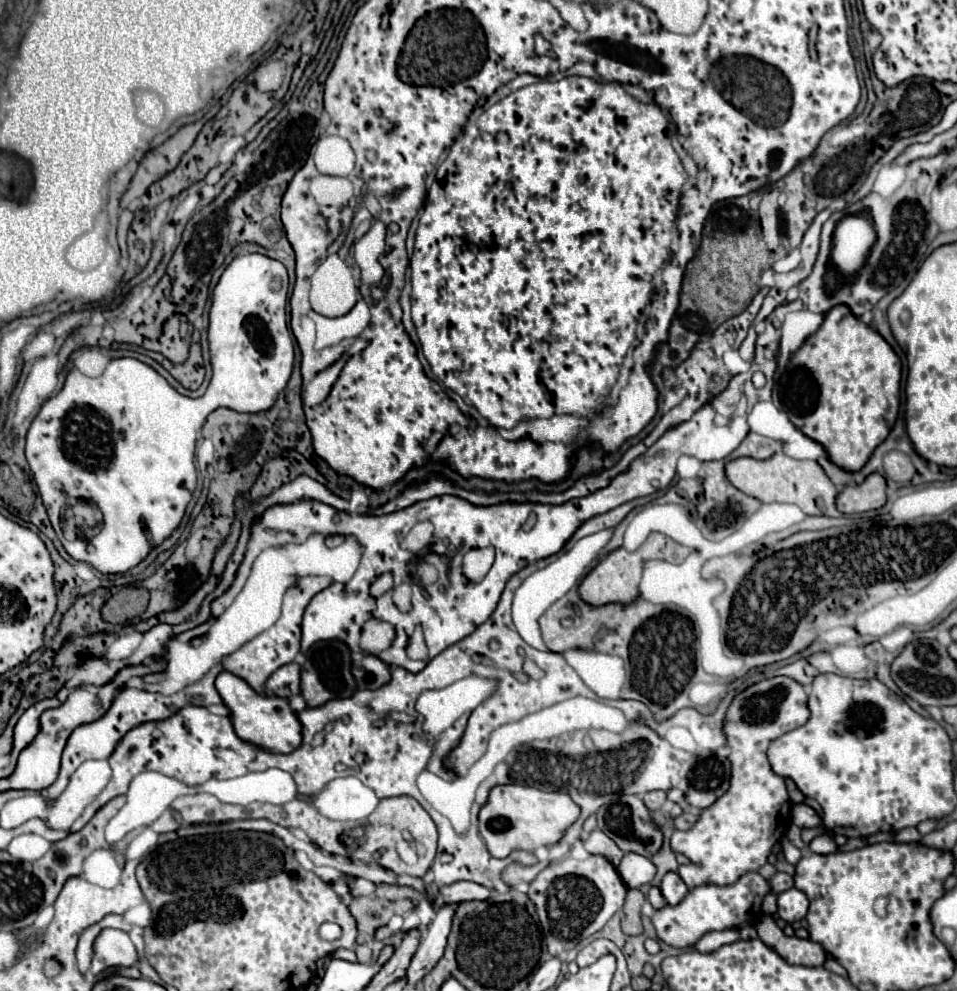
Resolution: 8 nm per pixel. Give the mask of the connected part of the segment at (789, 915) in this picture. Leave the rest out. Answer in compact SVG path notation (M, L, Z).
M789 889L777 895L777 907L779 907L779 917L787 923L801 921L807 915L809 909L809 899L803 891L799 889Z

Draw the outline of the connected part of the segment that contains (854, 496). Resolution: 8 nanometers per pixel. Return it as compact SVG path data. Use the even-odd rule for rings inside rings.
M879 473L869 475L861 485L847 487L843 493L837 495L837 509L841 513L865 513L871 509L879 509L885 505L885 477Z

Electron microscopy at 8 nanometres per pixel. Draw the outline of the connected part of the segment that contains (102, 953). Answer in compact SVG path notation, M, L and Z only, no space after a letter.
M103 929L95 941L95 957L91 973L99 975L109 967L133 967L141 961L131 937L119 929Z

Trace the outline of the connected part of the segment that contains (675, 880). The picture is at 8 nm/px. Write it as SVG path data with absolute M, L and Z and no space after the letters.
M667 873L665 877L663 877L663 883L661 883L661 895L665 897L665 903L667 905L679 905L681 901L683 901L683 897L687 895L687 887L685 887L685 883L679 879L679 875L677 873Z

